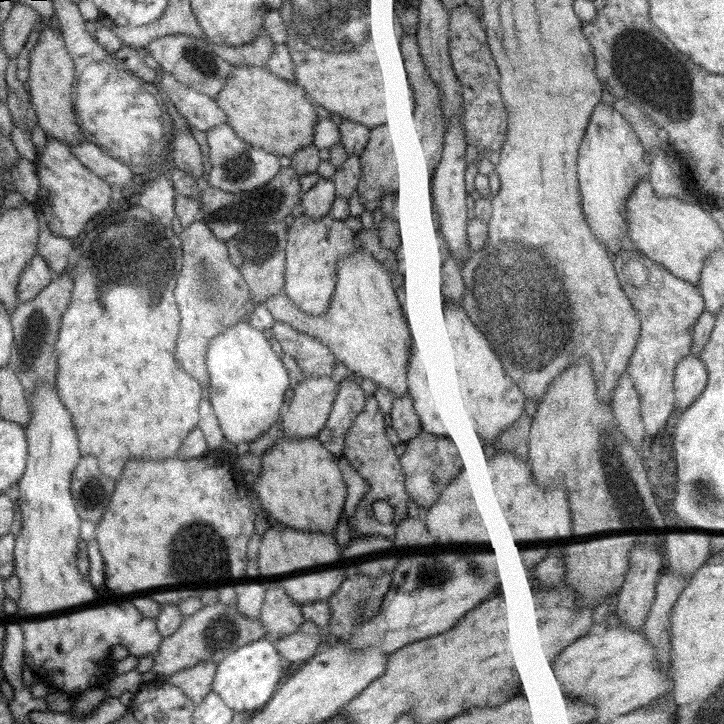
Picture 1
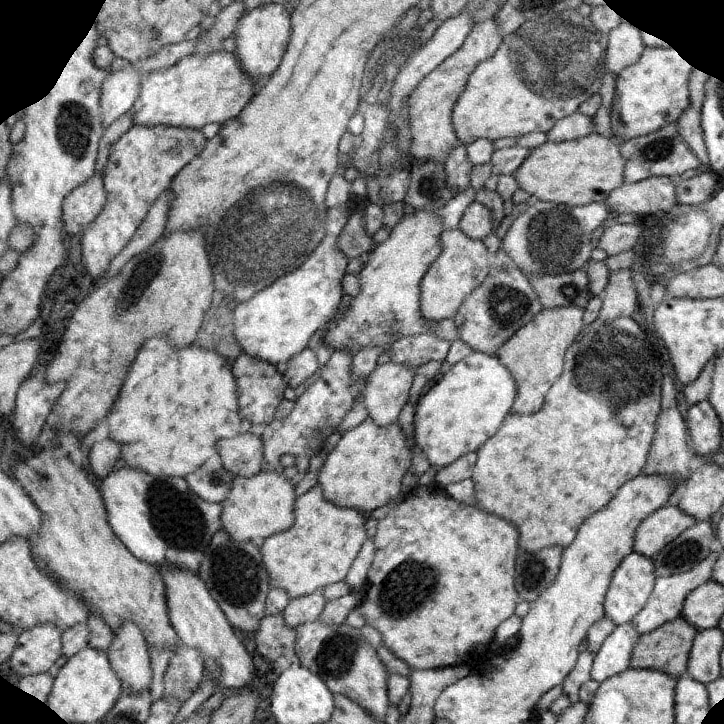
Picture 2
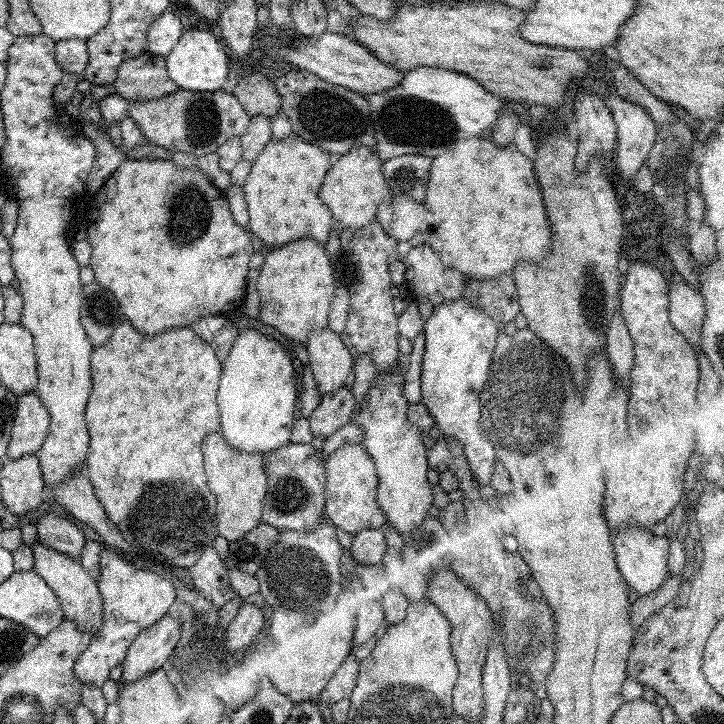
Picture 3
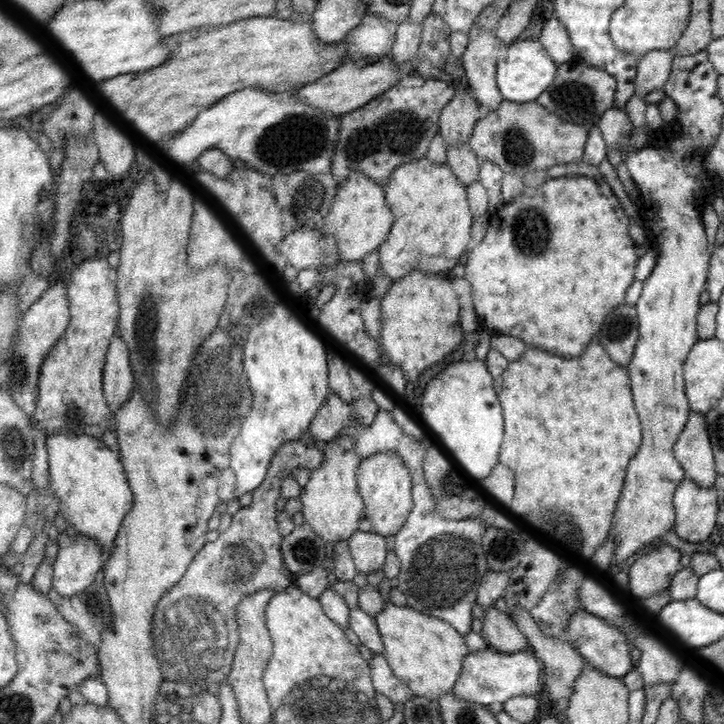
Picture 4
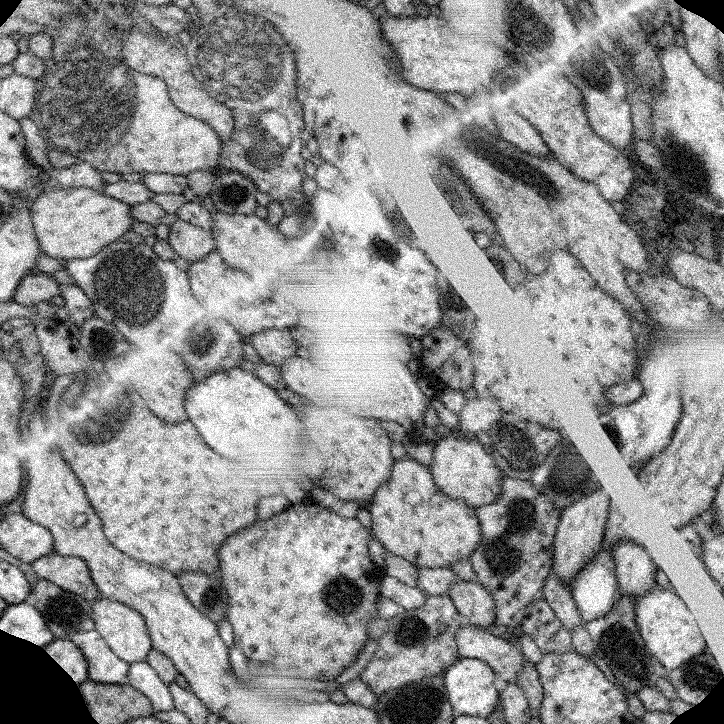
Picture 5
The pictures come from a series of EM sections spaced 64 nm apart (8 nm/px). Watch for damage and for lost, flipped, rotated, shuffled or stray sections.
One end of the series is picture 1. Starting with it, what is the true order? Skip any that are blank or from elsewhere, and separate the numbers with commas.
1, 2, 3, 4, 5

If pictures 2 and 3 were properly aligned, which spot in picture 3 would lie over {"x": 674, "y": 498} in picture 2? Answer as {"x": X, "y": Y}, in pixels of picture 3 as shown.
{"x": 40, "y": 455}

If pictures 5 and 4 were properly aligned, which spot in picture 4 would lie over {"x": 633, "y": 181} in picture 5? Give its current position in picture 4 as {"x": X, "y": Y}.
{"x": 80, "y": 266}

